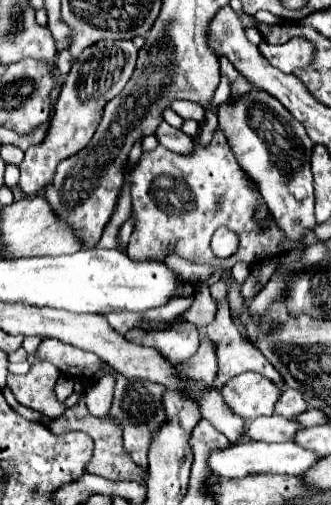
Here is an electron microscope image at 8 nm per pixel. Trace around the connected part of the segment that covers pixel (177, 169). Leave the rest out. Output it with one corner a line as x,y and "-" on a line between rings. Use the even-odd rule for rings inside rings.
216,131
214,139
208,147
202,147
196,137
196,149
192,155
172,153
166,147
158,145
152,151
152,157
148,157
148,169
138,167
138,163
136,163
136,165
132,165
130,171
126,169
126,179
130,181
130,195
132,195
130,217
134,219
134,231
132,231
132,237
128,243
128,255
132,257
132,261
142,261
142,259
144,261
146,259
164,261
168,255
174,255
176,247
178,247
178,255
190,263
198,263
198,265
206,263
206,265
214,265
214,267
234,267
236,261
254,263
268,249
280,247
280,245
284,247
284,243
286,243
284,233
276,227
274,221
266,233
262,233
260,225
256,221
252,221
252,213
254,213
258,195
252,191
250,183
246,181
246,175
240,169
236,157
232,157
232,149
230,149
228,141
224,141
222,131
-
220,225
234,231
240,241
236,253
228,259
218,259
210,249
210,239

